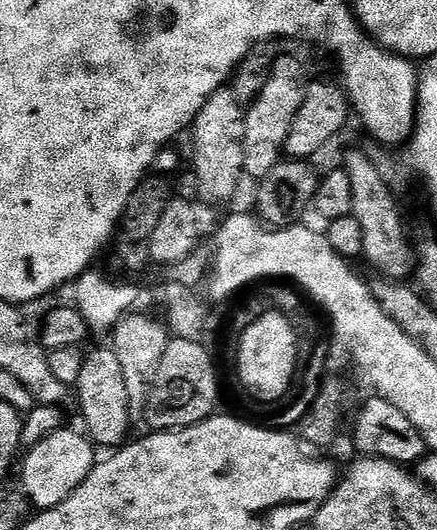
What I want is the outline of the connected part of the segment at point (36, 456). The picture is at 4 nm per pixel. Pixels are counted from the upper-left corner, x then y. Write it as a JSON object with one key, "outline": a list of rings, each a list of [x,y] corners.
{"outline":[[[70,428],[60,429],[54,434],[47,436],[47,438],[39,440],[38,444],[25,451],[24,457],[21,459],[21,493],[26,495],[31,507],[37,508],[39,511],[51,510],[56,508],[56,504],[64,504],[64,500],[68,500],[68,496],[72,496],[72,492],[76,492],[76,488],[80,488],[80,484],[89,476],[91,470],[94,469],[96,465],[94,453],[96,453],[96,447],[89,437],[82,432],[73,434]]]}

